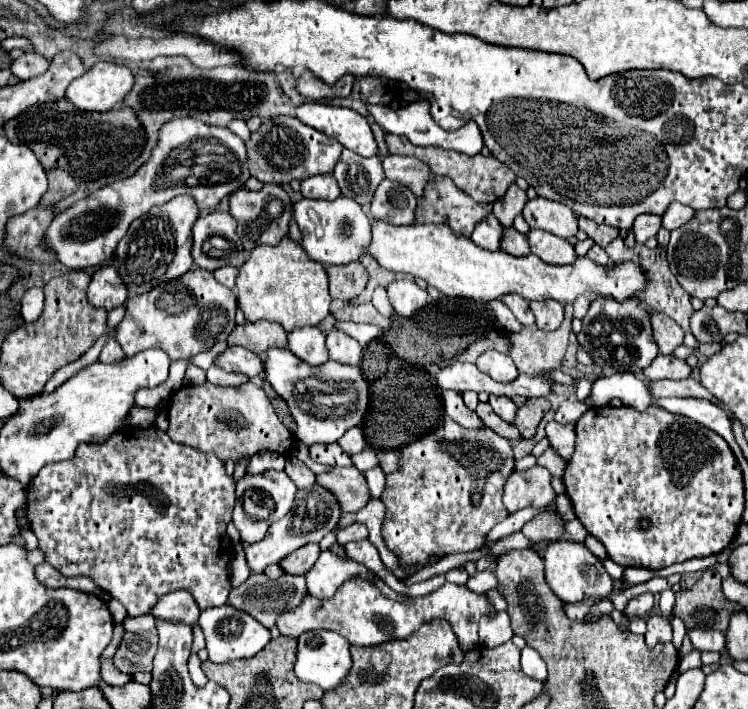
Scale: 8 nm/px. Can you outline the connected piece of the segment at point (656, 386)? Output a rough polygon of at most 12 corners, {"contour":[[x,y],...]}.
{"contour":[[693,378],[648,382],[655,398],[717,398]]}

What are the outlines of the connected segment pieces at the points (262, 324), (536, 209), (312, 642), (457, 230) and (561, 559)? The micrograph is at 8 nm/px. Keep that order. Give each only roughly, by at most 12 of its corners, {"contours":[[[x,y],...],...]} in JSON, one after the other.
{"contours":[[[269,320],[233,328],[227,344],[261,356],[273,346],[287,348],[287,332]],[[541,196],[525,204],[531,228],[559,238],[577,234],[577,216]],[[337,632],[297,638],[295,674],[331,690],[351,668]],[[429,180],[413,224],[471,236],[489,214],[453,180]],[[549,542],[545,580],[565,604],[607,596],[611,576],[581,542]]]}

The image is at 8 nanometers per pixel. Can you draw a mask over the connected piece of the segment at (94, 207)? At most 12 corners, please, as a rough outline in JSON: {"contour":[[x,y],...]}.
{"contour":[[169,120],[149,160],[57,214],[70,270],[109,264],[129,224],[185,194],[243,188],[243,140]]}

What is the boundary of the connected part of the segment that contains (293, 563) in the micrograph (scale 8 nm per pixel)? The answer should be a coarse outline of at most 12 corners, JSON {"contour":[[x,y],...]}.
{"contour":[[305,544],[281,560],[287,574],[307,574],[319,556],[317,544]]}

